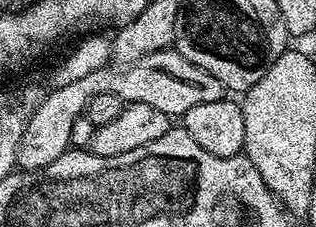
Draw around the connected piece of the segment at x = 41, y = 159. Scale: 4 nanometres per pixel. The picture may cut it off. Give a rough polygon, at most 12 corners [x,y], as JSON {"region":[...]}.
{"region":[[171,48],[104,67],[38,101],[16,152],[22,171],[57,162],[102,92],[172,118],[225,96]]}

